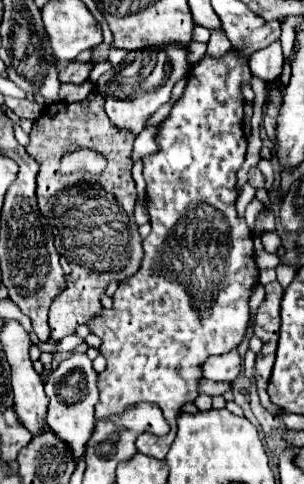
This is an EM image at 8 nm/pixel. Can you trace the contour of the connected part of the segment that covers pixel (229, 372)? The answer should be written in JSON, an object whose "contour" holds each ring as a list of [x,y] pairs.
{"contour":[[[238,352],[210,356],[202,366],[202,376],[214,382],[232,382],[240,374],[240,362]]]}

